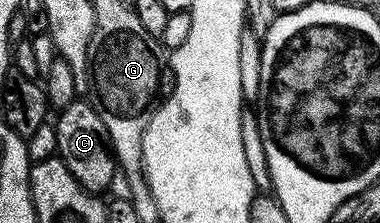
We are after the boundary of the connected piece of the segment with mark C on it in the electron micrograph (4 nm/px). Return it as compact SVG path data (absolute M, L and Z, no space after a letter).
M77 99L59 112L60 117L55 120L59 147L57 154L87 191L101 194L111 185L114 175L117 175L118 164L101 115L89 100L86 101Z

